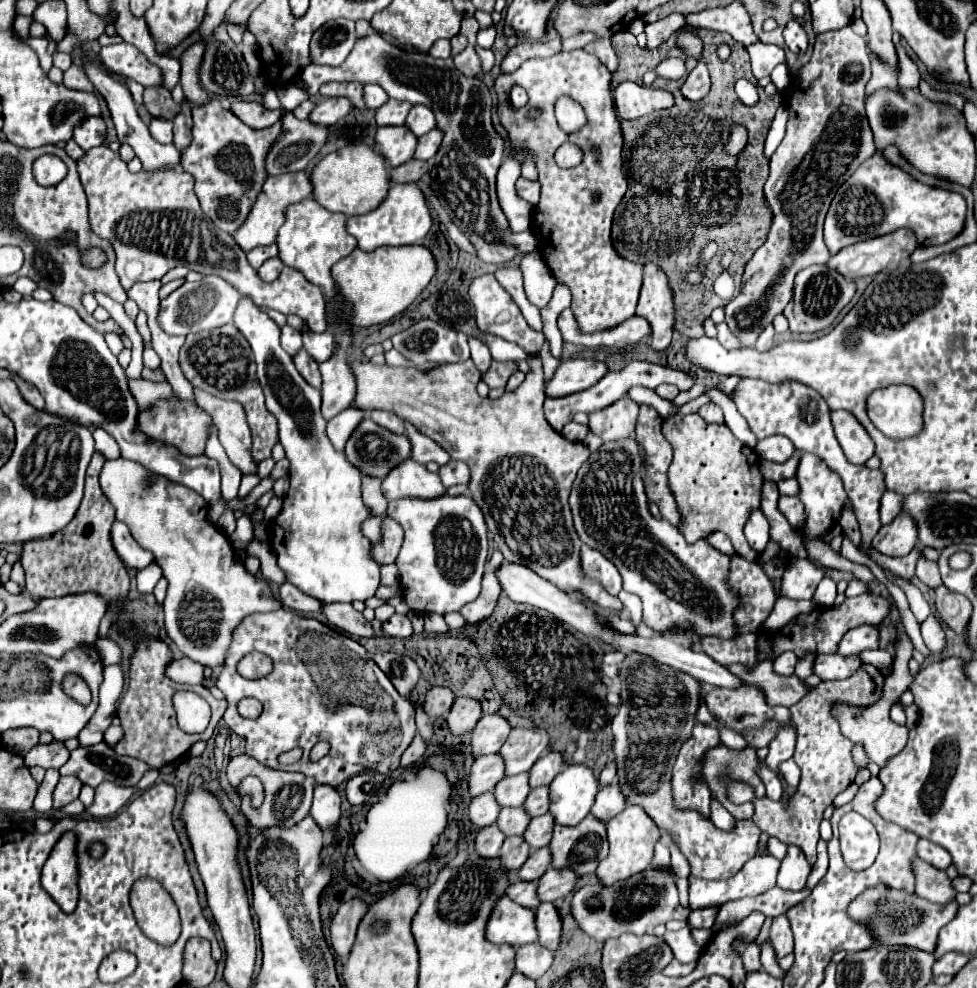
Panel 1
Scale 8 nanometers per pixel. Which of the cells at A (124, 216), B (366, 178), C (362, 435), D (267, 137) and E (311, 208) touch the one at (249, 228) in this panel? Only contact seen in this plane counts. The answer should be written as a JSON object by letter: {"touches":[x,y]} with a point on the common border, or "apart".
{"A":{"touches":[238,243]},"B":{"touches":[311,183]},"C":"apart","D":{"touches":[251,206]},"E":{"touches":[285,214]}}

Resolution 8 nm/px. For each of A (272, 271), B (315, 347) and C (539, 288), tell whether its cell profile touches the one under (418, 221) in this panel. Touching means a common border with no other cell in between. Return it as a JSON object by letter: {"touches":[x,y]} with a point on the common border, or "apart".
{"A":"apart","B":"apart","C":"apart"}

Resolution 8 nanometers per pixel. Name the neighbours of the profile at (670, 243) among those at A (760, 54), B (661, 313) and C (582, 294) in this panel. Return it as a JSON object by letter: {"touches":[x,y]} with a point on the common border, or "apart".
{"A":{"touches":[750,64]},"B":{"touches":[670,286]},"C":{"touches":[621,200]}}

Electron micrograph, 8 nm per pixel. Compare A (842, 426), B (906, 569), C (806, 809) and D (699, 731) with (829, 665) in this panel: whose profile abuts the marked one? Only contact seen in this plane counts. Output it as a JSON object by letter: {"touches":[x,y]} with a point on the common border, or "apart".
{"A":"apart","B":"apart","C":{"touches":[844,678]},"D":"apart"}

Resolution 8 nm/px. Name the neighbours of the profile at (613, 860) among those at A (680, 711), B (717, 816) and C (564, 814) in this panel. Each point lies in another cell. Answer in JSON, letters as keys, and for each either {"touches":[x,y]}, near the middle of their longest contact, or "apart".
{"A":{"touches":[648,814]},"B":"apart","C":"apart"}

